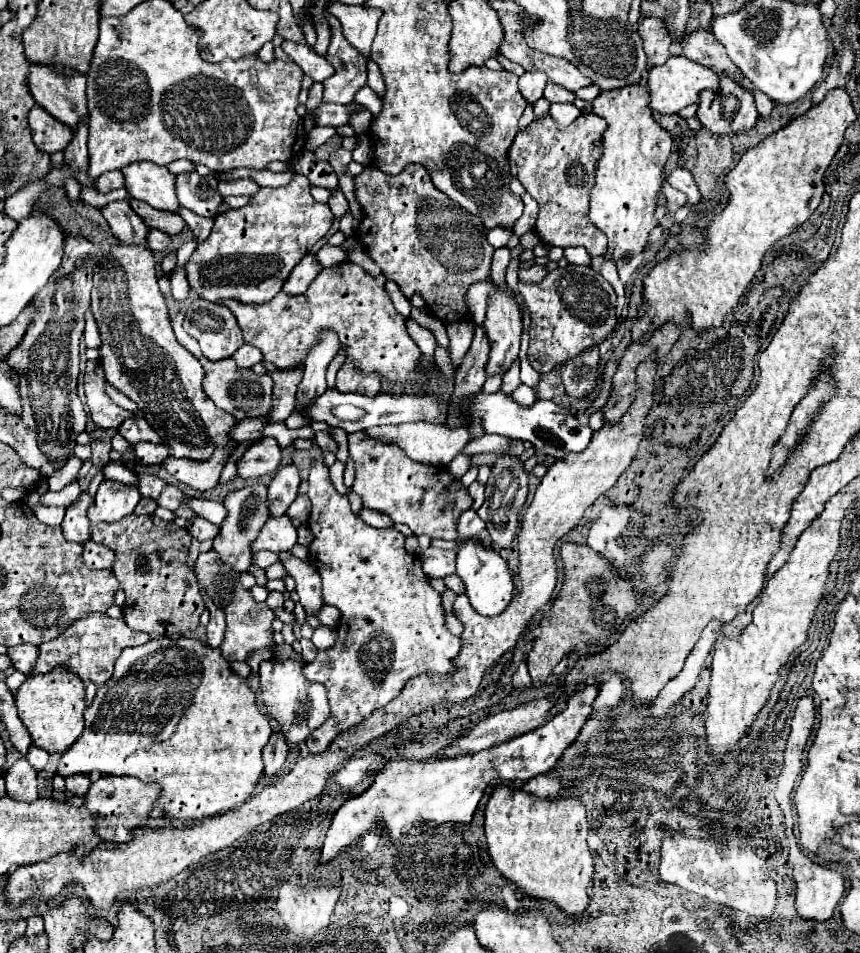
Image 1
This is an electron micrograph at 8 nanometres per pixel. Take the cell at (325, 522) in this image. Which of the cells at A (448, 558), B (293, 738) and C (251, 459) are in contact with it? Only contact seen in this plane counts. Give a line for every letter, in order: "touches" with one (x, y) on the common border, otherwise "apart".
A: touches (422, 567)
B: touches (325, 696)
C: apart

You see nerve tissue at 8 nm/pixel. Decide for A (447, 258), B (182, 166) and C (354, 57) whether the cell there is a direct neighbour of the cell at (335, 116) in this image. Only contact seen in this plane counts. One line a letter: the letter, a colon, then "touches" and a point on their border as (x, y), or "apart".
A: apart
B: apart
C: touches (338, 103)

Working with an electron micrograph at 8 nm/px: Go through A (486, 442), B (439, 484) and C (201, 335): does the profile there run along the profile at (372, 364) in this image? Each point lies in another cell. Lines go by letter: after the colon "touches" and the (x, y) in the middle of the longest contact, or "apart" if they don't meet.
A: apart
B: apart
C: touches (235, 318)

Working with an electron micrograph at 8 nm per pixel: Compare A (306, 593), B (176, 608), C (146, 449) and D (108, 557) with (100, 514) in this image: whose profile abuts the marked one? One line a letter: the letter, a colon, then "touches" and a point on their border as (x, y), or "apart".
A: apart
B: touches (113, 521)
C: apart
D: apart

